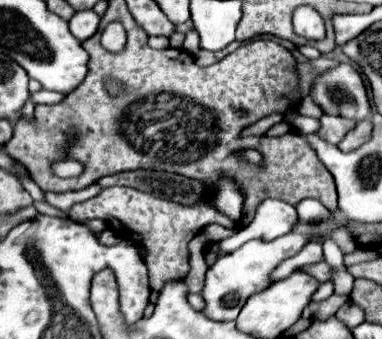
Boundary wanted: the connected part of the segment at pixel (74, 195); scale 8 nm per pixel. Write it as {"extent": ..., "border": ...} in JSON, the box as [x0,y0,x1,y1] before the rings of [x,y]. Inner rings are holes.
{"extent":[45,186,101,212],"border":[[[89,186],[89,188],[83,188],[83,190],[77,190],[77,192],[63,192],[63,194],[57,194],[57,192],[47,192],[45,198],[51,206],[63,210],[63,212],[69,212],[69,208],[77,202],[83,202],[87,198],[93,198],[97,192],[101,191],[101,186]]]}

